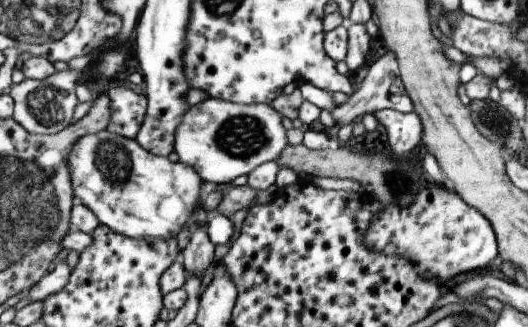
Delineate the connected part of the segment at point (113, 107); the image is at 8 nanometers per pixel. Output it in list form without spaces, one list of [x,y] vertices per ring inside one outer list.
[[[114,85],[106,91],[109,121],[105,131],[120,138],[134,140],[145,117],[147,100],[128,87]]]

